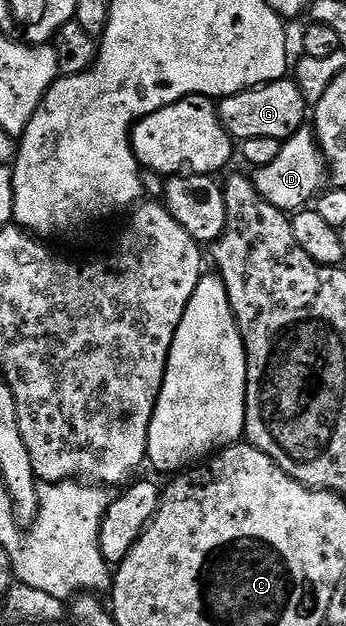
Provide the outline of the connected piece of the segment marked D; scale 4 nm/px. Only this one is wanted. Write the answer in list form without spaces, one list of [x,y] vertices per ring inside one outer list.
[[[305,126],[296,131],[289,140],[283,141],[278,150],[278,158],[255,169],[254,179],[258,194],[262,194],[262,198],[266,198],[266,202],[270,202],[270,206],[278,210],[295,214],[311,205],[326,184],[324,155],[320,153],[315,131]]]

